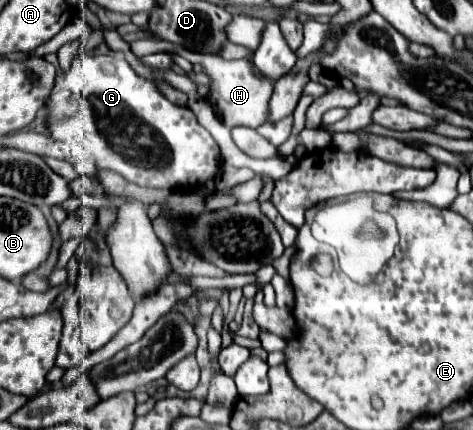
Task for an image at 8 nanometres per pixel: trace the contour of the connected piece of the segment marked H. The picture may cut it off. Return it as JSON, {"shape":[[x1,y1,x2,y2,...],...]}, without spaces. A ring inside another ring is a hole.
{"shape":[[181,48,178,53,181,53,192,64,202,64,204,66,204,74,208,74,212,78,212,96,208,98,208,102,224,118,228,128,234,128,234,126,258,128,264,122,268,122,268,98,272,94,274,80,256,78,254,72,252,72,250,62,246,58,224,60,224,58,210,56,206,52,188,48]]}

